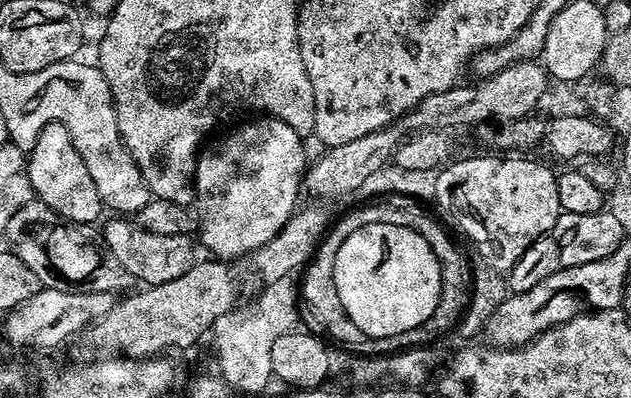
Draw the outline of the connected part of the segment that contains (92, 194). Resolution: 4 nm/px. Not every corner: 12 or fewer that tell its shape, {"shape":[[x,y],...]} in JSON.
{"shape":[[61,123],[28,153],[37,202],[94,225],[104,206]]}

